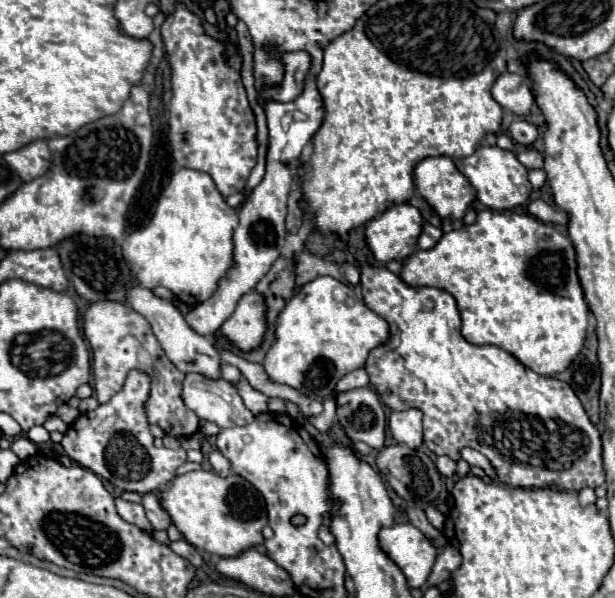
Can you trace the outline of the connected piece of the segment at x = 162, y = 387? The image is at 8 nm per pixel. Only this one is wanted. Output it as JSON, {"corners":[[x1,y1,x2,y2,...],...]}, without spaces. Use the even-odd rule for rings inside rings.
{"corners":[[111,300,91,304,85,312,83,332,93,350,93,388,99,402,111,400,111,396,123,386,127,372,139,368,151,376,151,394,145,404,149,424,157,424,165,434,175,438,187,438,199,432,199,418,183,404,181,398,185,374,167,360,161,344,157,342,149,322,143,316,139,316,129,306,115,304]]}

